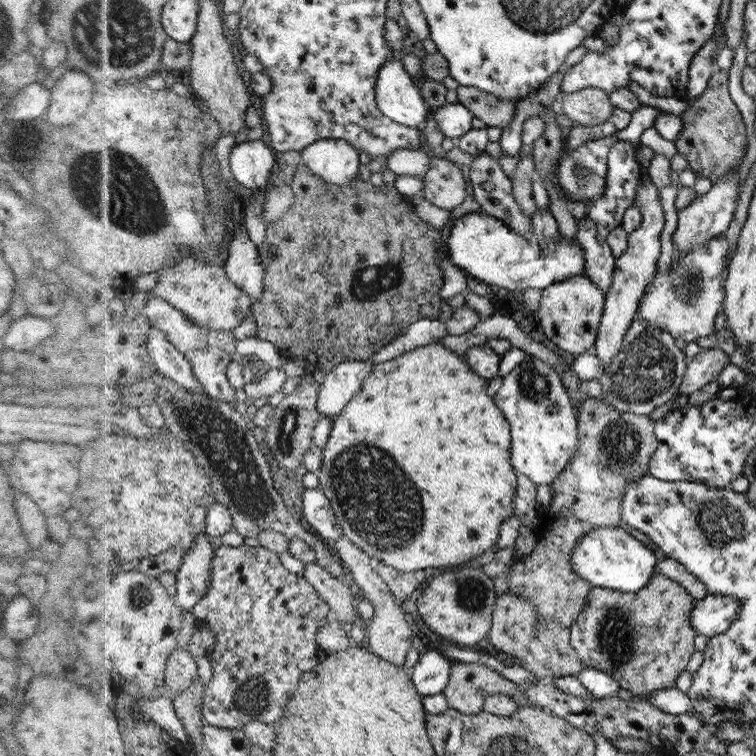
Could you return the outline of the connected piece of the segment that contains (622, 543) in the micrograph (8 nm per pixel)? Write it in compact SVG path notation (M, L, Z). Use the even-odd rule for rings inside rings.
M594 528L586 532L572 550L572 571L594 587L616 589L620 592L638 592L651 583L656 567L654 552L626 530L618 528Z

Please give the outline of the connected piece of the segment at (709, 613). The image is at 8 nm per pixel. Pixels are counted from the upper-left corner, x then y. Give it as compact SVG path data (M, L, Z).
M706 595L698 600L696 608L692 609L692 628L696 628L698 635L718 638L732 626L740 614L742 602L734 596Z

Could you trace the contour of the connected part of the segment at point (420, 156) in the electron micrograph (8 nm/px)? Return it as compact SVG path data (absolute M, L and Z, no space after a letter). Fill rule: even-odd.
M400 148L386 156L387 166L396 174L416 175L425 180L430 168L431 156L425 150L408 150Z

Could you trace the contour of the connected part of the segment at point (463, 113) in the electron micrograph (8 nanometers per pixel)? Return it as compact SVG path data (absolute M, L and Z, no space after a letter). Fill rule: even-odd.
M458 101L434 108L432 117L436 119L438 127L444 133L444 138L453 138L454 140L467 134L472 129L472 120L474 120L472 111Z

